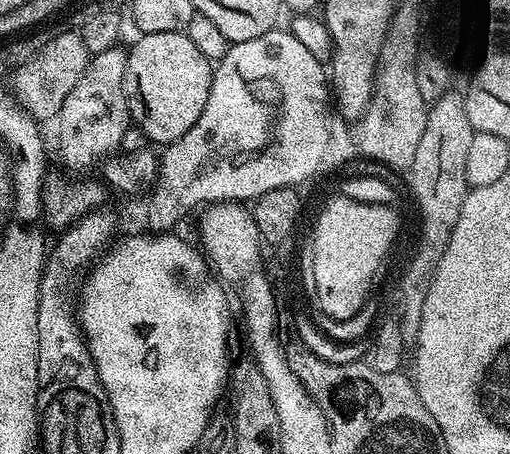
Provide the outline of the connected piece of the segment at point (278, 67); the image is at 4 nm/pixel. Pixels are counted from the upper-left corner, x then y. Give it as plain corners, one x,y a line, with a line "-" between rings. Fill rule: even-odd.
275,27
262,37
233,42
227,48
224,59
213,66
208,103
204,103
200,119
180,139
161,150
158,184
149,201
154,204
154,213
162,213
172,229
186,209
197,210
215,203
250,203
270,191
301,186
301,181
323,168
327,140
332,135
326,122
328,73
319,57
280,29

